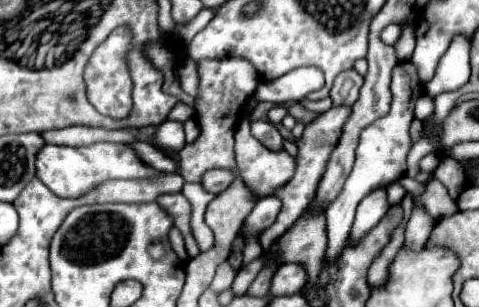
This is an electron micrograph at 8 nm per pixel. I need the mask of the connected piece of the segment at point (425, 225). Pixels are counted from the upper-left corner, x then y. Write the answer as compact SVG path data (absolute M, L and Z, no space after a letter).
M415 204L413 212L411 212L411 218L409 218L409 224L407 224L405 244L415 246L415 248L417 248L417 244L421 246L421 242L425 242L429 238L433 226L435 226L435 220L423 208L419 208Z

